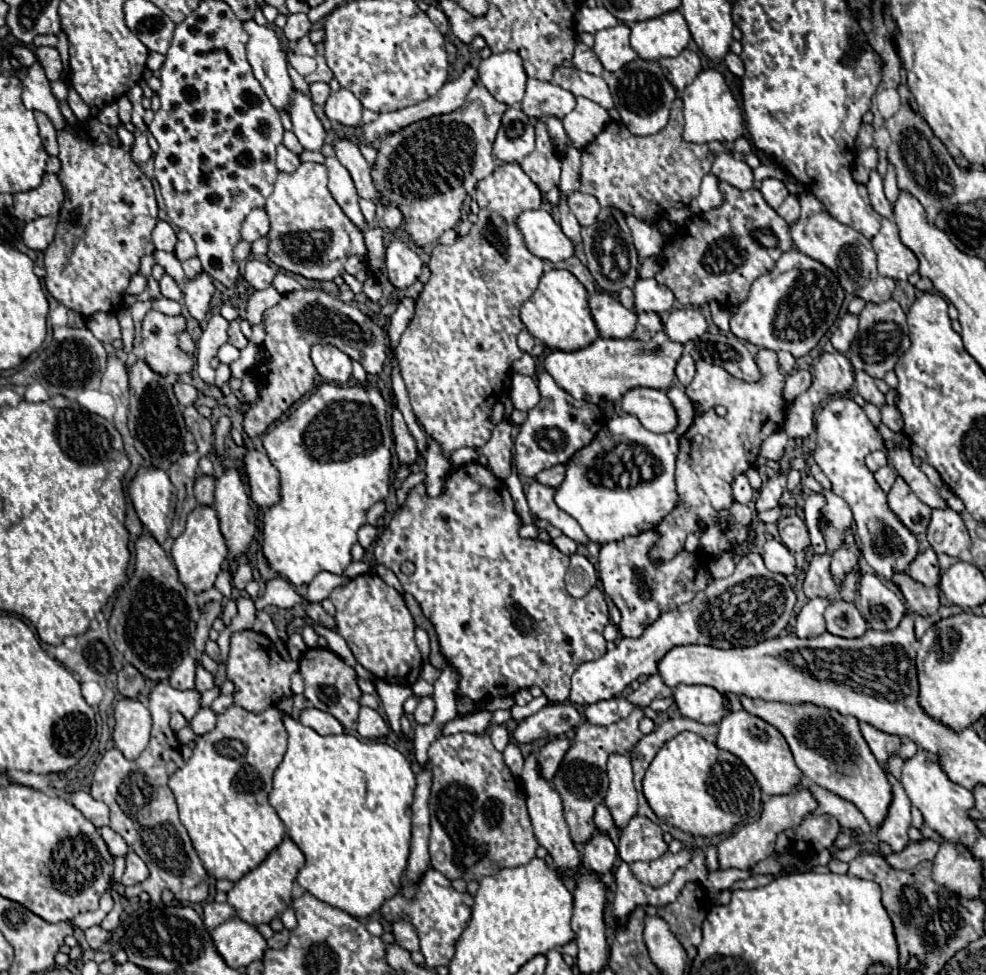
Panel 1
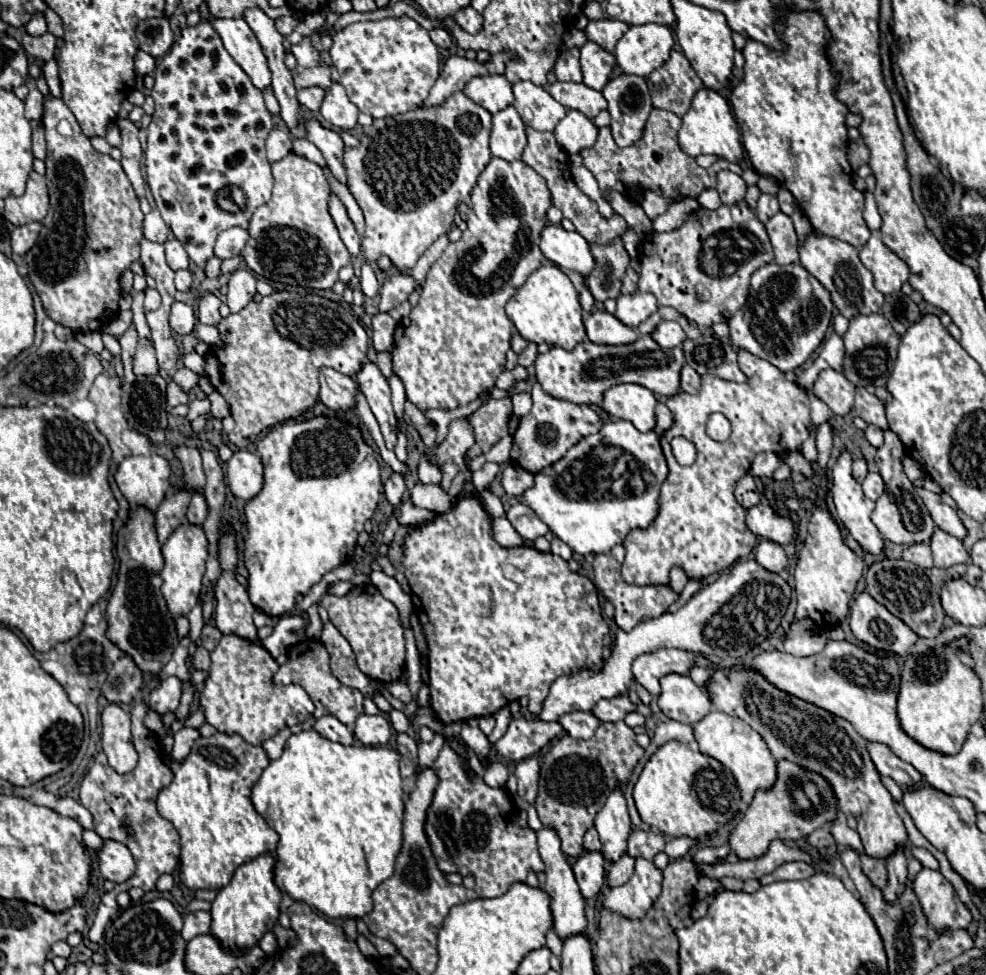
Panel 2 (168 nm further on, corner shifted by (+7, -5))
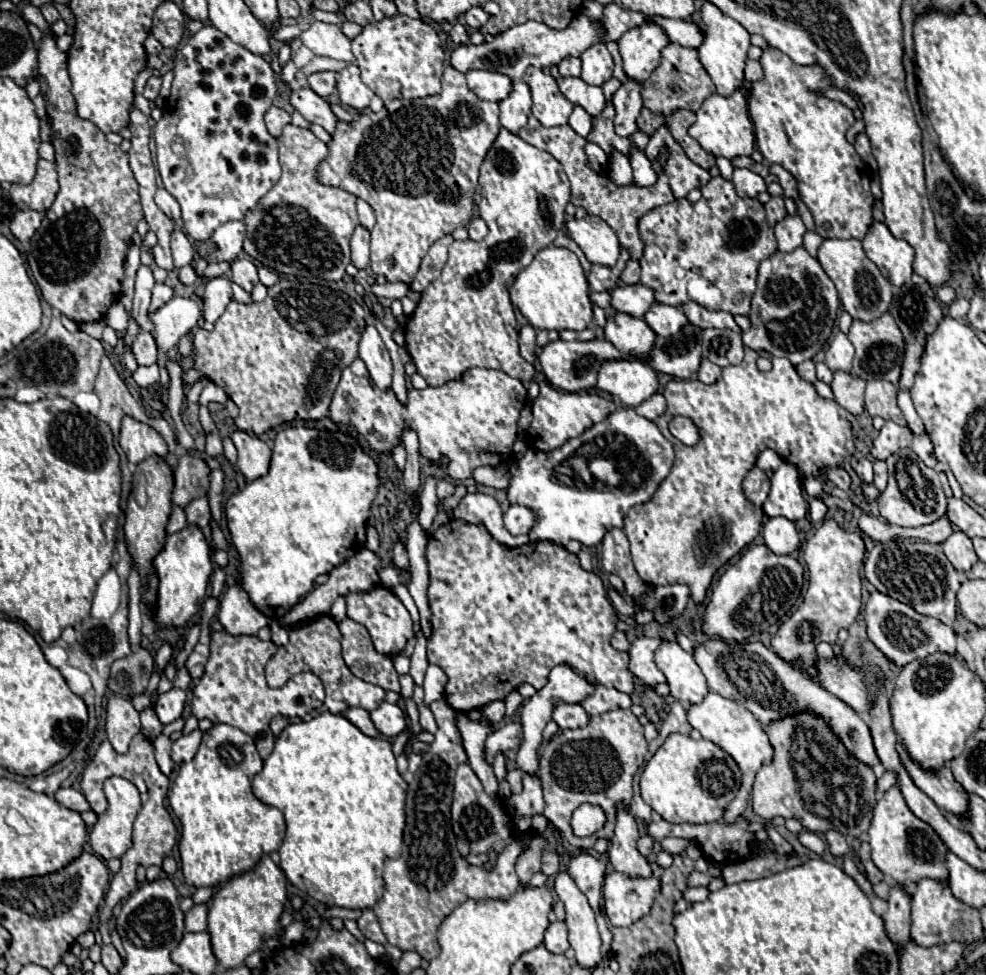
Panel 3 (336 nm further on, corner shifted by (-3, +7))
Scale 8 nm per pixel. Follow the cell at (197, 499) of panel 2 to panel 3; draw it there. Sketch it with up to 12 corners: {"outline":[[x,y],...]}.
{"outline":[[208,498],[186,506],[188,522],[204,528],[210,522]]}

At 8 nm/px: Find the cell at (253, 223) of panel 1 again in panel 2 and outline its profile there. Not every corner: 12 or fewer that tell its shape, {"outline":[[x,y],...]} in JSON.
{"outline":[[244,228],[224,230],[214,244],[220,260],[238,256],[246,246]]}

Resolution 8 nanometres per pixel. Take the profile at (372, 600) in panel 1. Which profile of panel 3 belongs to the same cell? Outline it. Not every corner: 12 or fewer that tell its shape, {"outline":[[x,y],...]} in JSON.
{"outline":[[378,584],[344,596],[374,648],[398,656],[412,638],[400,598]]}

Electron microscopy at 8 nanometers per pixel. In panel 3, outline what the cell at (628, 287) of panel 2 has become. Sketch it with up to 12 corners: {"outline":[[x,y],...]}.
{"outline":[[630,260],[620,276],[624,284],[640,282],[640,260]]}

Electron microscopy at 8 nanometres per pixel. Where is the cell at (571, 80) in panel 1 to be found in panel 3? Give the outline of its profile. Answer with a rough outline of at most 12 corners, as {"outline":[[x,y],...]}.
{"outline":[[558,78],[572,104],[598,116],[606,106],[602,88],[582,78]]}

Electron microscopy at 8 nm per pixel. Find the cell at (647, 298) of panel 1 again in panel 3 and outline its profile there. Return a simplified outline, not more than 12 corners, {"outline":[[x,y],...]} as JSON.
{"outline":[[644,284],[612,290],[612,308],[644,318],[654,292]]}

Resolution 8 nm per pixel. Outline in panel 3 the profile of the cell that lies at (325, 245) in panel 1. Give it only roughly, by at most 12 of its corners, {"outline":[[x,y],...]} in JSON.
{"outline":[[288,124],[282,176],[246,212],[244,250],[342,280],[356,196],[326,186],[328,146]]}

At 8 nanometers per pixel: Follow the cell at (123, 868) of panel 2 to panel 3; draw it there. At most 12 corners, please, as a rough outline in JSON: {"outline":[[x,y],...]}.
{"outline":[[118,776],[106,780],[108,810],[90,828],[104,860],[132,846],[140,794]]}

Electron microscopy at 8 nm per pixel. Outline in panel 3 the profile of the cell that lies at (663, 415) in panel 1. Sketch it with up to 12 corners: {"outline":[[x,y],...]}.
{"outline":[[642,362],[602,364],[598,388],[634,408],[658,392]]}

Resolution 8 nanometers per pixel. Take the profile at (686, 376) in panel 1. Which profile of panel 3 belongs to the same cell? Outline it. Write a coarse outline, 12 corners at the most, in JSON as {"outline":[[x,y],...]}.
{"outline":[[702,358],[698,380],[714,384],[720,376],[720,366]]}

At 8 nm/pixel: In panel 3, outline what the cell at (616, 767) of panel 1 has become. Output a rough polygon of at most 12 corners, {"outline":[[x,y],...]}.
{"outline":[[616,808],[610,862],[616,872],[650,876],[636,850],[638,822],[630,808]]}

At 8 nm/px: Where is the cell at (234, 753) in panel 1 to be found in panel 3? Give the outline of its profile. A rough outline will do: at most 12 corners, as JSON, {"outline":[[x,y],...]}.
{"outline":[[214,724],[168,792],[190,886],[280,848],[254,738]]}

